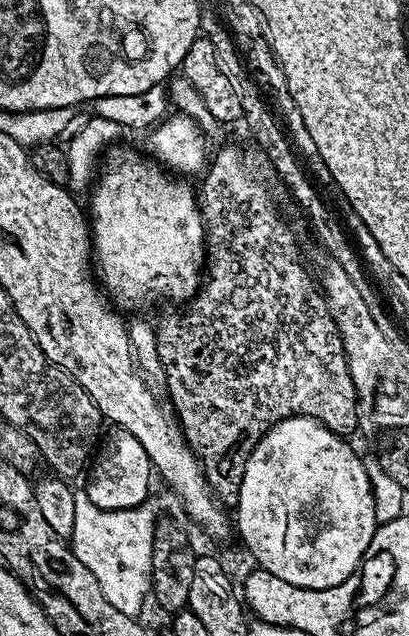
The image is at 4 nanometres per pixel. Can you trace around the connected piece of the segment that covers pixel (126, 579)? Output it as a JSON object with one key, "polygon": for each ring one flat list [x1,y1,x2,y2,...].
{"polygon":[[146,501,133,508,118,511,101,511,96,509,79,509,75,513,75,529,71,546,75,557,95,573,95,581,99,581,99,589,103,589,103,597,119,609,119,613,140,616,141,606,145,603,145,595,150,594,153,585,153,534,159,522,159,514]]}

